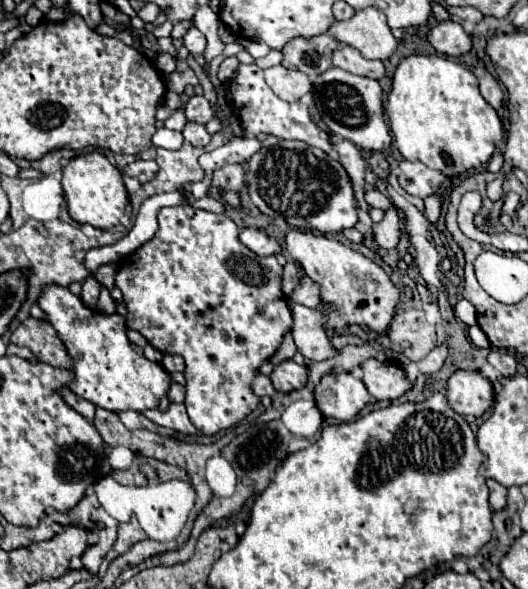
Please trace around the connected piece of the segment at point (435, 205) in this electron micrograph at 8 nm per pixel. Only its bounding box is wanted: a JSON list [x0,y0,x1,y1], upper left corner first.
[425,197,441,223]

